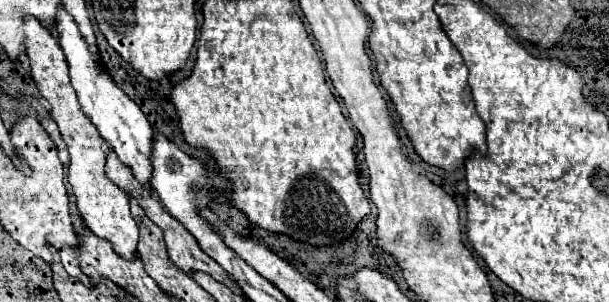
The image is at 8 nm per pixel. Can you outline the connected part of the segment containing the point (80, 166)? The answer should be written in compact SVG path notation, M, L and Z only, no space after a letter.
M24 16L24 34L26 34L26 56L28 56L28 62L32 68L32 78L38 86L42 98L48 100L50 114L56 120L62 140L70 152L68 180L70 180L74 196L76 196L78 212L80 212L84 224L96 236L110 240L114 250L120 256L130 258L138 244L138 226L130 214L128 198L124 196L124 192L120 192L120 188L116 188L116 184L112 184L112 180L108 180L108 176L104 172L106 146L104 146L100 134L96 132L96 128L92 126L92 122L88 122L88 116L84 116L80 102L76 100L76 90L70 84L68 64L62 54L62 48L54 40L50 30L46 26L42 26L40 20L36 20L36 16Z

